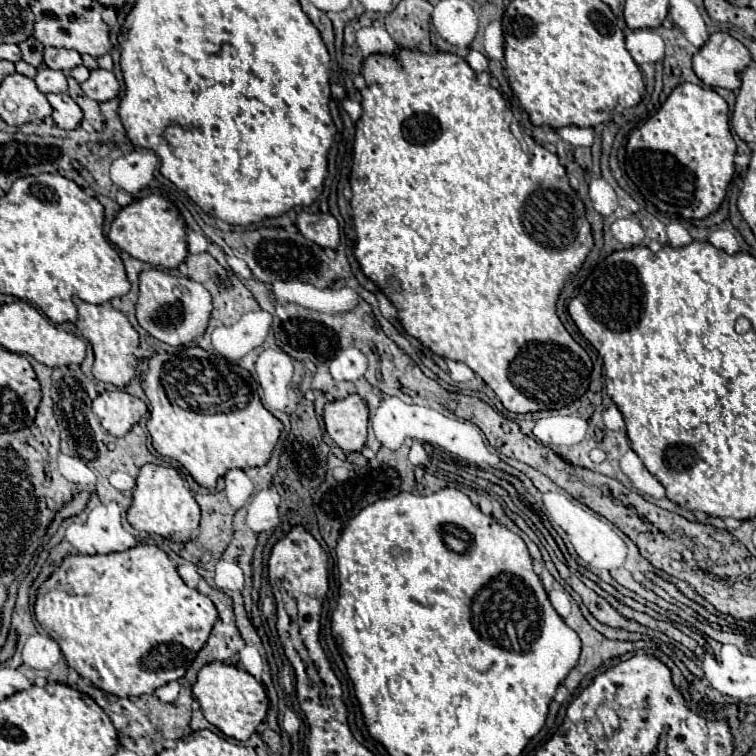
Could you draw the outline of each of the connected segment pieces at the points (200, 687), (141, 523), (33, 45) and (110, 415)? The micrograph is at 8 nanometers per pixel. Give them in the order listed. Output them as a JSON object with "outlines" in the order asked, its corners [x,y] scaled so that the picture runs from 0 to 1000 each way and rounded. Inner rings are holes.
{"outlines":[[[[275,877],[262,888],[262,901],[254,909],[257,922],[265,930],[265,938],[275,956],[288,962],[299,975],[307,975],[312,980],[328,980],[333,970],[339,970],[339,962],[352,951],[354,927],[349,919],[349,911],[341,898],[336,898],[331,890],[325,890],[317,882],[310,882],[304,877]]],[[[190,615],[185,618],[185,626],[180,631],[177,657],[172,673],[167,676],[167,684],[177,700],[206,705],[225,716],[249,716],[262,700],[265,671],[233,620],[214,615]]],[[[40,49],[40,52],[29,54],[29,57],[24,57],[24,62],[26,62],[29,78],[34,83],[40,83],[42,89],[50,89],[56,83],[56,65],[58,65],[56,57],[48,57],[48,52]]],[[[138,517],[122,530],[122,544],[132,554],[135,565],[153,575],[161,578],[167,575],[183,557],[185,552],[196,544],[193,533],[183,525],[175,525],[167,517]]]]}

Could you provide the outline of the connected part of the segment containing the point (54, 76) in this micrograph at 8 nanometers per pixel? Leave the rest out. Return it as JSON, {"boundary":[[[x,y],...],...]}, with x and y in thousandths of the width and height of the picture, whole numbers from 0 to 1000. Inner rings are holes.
{"boundary":[[[53,89],[45,107],[56,123],[87,123],[90,120],[90,110],[87,110],[87,102],[82,94],[69,94],[63,89]]]}

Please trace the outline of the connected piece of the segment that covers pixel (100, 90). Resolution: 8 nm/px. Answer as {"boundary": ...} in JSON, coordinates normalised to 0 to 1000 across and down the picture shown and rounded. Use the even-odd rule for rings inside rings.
{"boundary":[[[122,91],[116,107],[106,110],[106,115],[108,115],[114,128],[119,128],[119,131],[124,131],[130,136],[153,128],[156,120],[159,120],[159,112],[156,112],[151,97],[138,94],[138,91]]]}

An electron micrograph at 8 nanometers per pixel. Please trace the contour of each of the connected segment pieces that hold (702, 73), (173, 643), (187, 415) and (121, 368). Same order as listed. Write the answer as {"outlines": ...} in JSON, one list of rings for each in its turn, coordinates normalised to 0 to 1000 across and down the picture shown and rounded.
{"outlines":[[[[942,44],[937,57],[915,78],[918,97],[939,115],[974,120],[979,97],[995,83],[992,67],[963,44]]],[[[180,721],[180,724],[172,724],[161,731],[140,731],[140,734],[87,734],[82,739],[82,745],[69,755],[69,761],[50,776],[50,787],[48,787],[48,798],[45,798],[45,811],[48,811],[48,819],[50,824],[56,827],[56,832],[79,853],[79,861],[82,866],[87,869],[90,874],[90,882],[95,882],[98,888],[106,890],[106,896],[114,896],[119,898],[130,911],[135,911],[138,917],[146,917],[146,919],[153,919],[153,922],[185,922],[185,919],[193,919],[193,917],[204,917],[209,909],[225,903],[225,901],[233,901],[238,898],[246,885],[254,880],[259,864],[267,858],[267,853],[275,848],[278,843],[278,835],[280,835],[280,827],[286,824],[288,819],[288,808],[283,803],[283,798],[262,784],[259,779],[249,776],[238,761],[233,758],[233,750],[228,747],[228,742],[222,739],[222,734],[206,724],[206,721]]],[[[243,459],[235,467],[217,464],[196,475],[196,493],[188,512],[198,530],[196,570],[201,575],[201,589],[212,602],[233,607],[254,634],[272,647],[283,647],[288,631],[304,620],[352,615],[376,567],[373,557],[347,536],[336,509],[317,493],[320,488],[315,483],[304,483],[296,472],[272,467],[265,459]]],[[[103,398],[101,435],[108,440],[111,448],[119,451],[122,462],[124,462],[124,499],[138,504],[138,507],[148,507],[159,515],[164,515],[169,509],[169,504],[177,499],[180,491],[180,480],[183,475],[177,472],[177,464],[183,459],[183,440],[180,435],[172,430],[172,425],[167,422],[164,414],[153,411],[151,406],[146,406],[143,401],[138,403],[119,403],[111,398]]]]}

